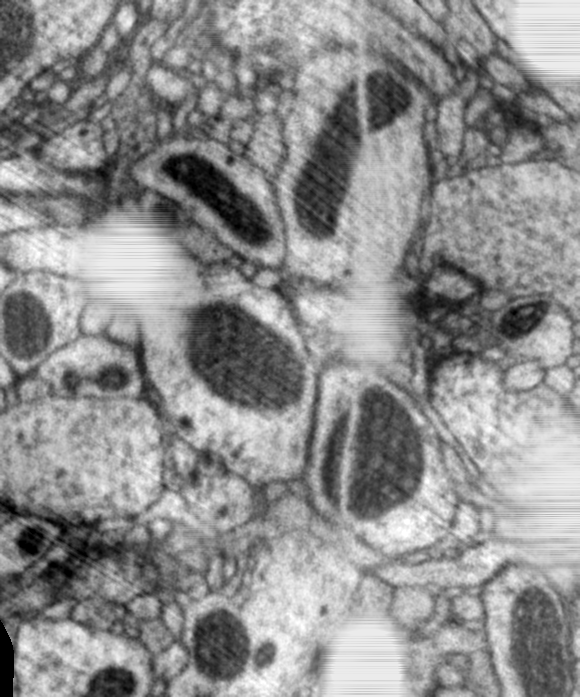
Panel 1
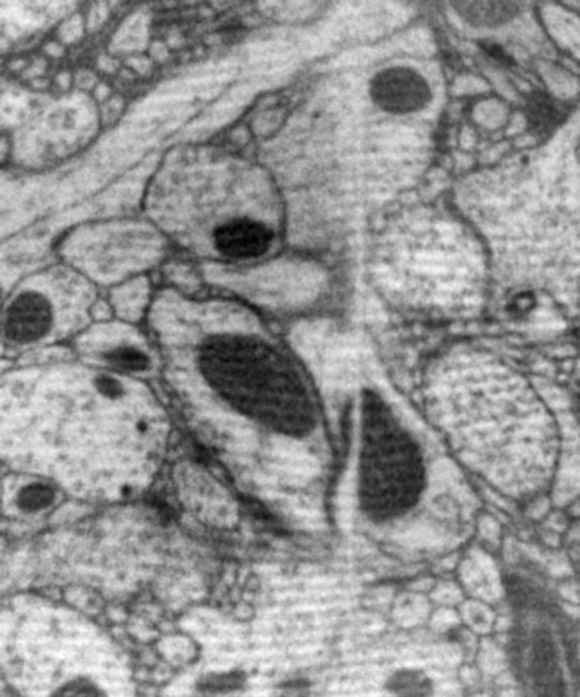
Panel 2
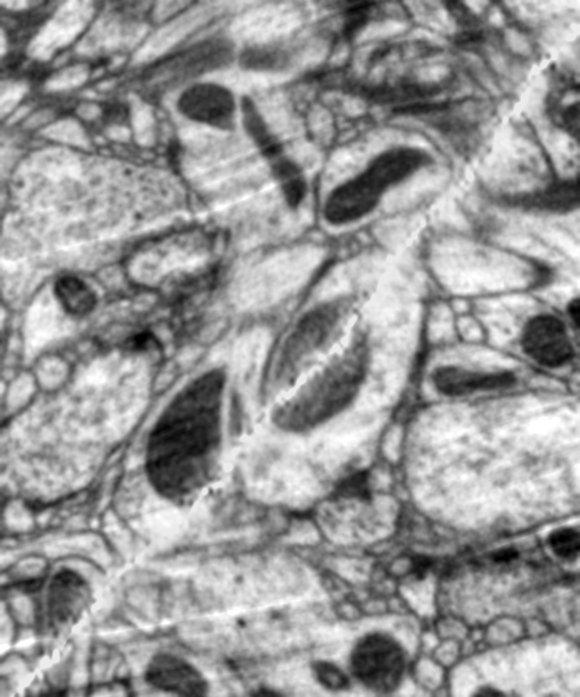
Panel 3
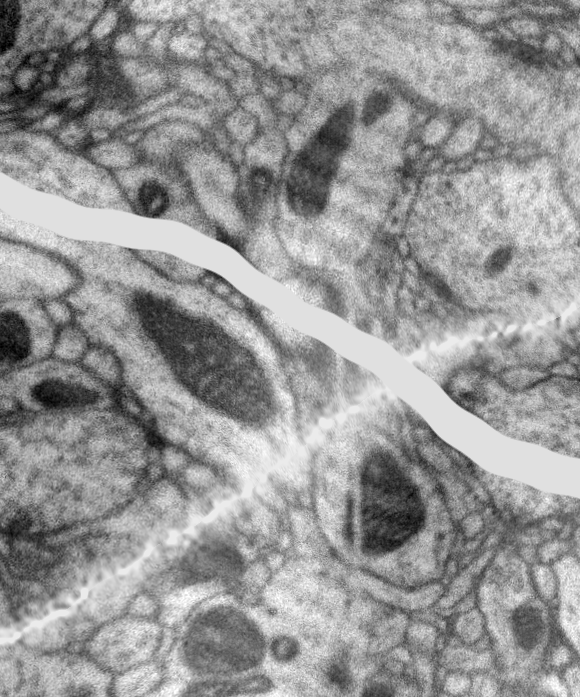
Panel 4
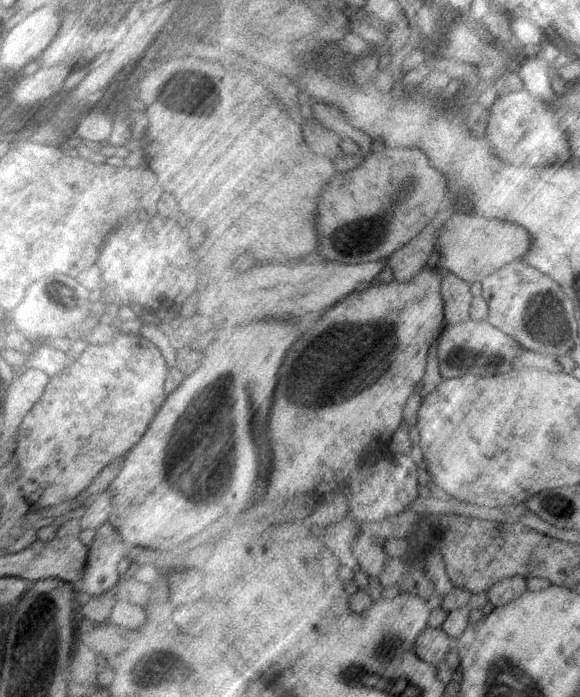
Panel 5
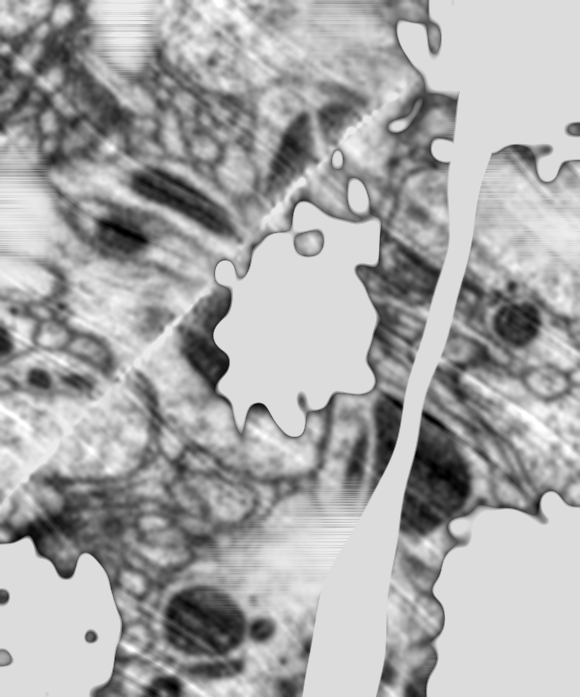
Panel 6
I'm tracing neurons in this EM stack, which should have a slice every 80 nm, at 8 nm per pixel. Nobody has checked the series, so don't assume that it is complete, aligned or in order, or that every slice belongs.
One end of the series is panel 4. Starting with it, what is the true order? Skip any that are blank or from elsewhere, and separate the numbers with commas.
4, 6, 1, 3, 5, 2

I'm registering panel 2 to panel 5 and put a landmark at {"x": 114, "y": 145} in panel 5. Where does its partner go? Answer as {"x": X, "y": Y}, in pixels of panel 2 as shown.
{"x": 470, "y": 142}

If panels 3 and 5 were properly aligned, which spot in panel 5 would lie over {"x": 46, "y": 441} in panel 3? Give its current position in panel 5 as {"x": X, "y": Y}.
{"x": 57, "y": 436}

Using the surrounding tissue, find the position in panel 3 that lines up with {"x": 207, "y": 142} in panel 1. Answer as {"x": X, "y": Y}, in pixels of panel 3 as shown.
{"x": 378, "y": 132}

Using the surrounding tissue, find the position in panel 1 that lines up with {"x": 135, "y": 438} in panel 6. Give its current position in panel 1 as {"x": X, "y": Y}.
{"x": 149, "y": 459}

